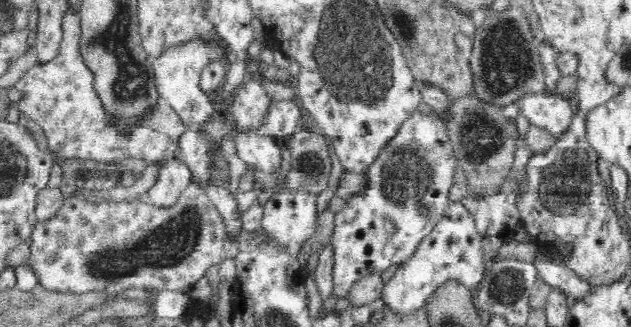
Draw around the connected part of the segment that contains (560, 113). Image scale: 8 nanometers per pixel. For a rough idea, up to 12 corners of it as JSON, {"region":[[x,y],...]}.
{"region":[[527,94],[517,108],[556,141],[574,120],[563,97]]}

